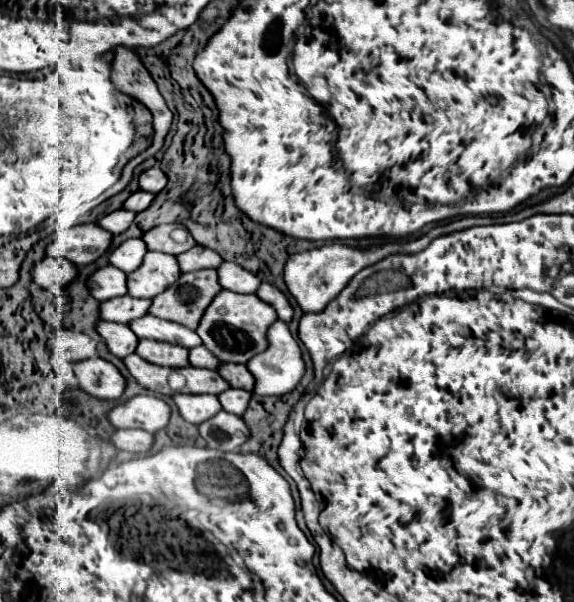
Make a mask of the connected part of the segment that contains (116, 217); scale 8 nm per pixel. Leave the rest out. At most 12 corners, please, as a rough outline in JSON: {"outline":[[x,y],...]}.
{"outline":[[113,211],[99,219],[103,229],[119,235],[129,229],[133,211]]}

